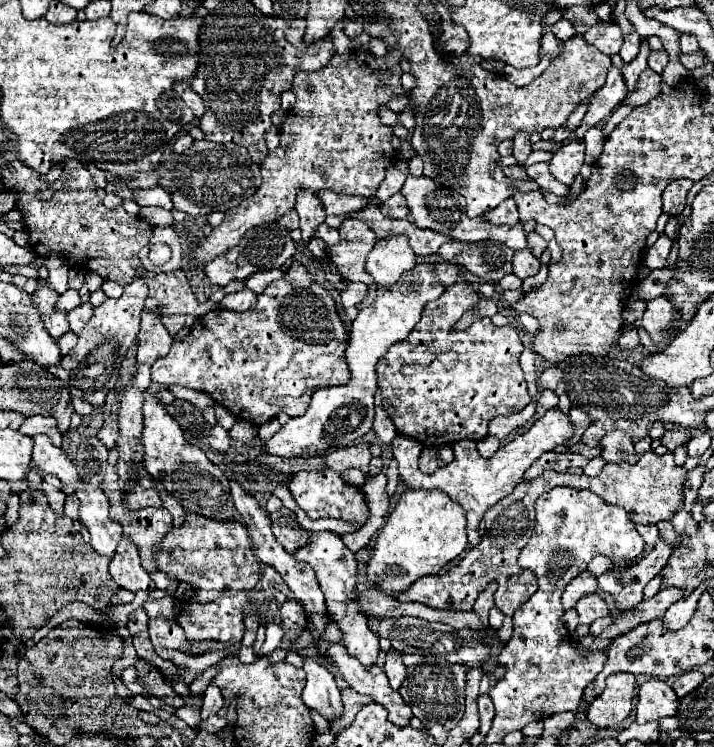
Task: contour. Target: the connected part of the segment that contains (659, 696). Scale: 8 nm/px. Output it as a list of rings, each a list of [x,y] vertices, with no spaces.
[[[650,679],[640,685],[638,689],[638,703],[636,703],[636,723],[660,721],[664,717],[674,717],[678,711],[678,697],[660,679]]]

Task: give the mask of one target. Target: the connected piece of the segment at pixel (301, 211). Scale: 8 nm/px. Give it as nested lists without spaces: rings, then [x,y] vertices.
[[[300,189],[298,199],[296,199],[296,211],[300,215],[300,231],[302,231],[302,241],[310,241],[314,237],[314,231],[320,223],[326,219],[324,205],[318,199],[318,193]]]

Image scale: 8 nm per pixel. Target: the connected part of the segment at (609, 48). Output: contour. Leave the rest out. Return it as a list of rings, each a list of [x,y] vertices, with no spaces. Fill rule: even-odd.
[[[600,21],[600,23],[596,23],[592,29],[588,29],[586,33],[584,33],[584,39],[590,43],[590,45],[594,45],[594,47],[598,47],[602,53],[606,53],[606,55],[616,55],[618,51],[620,51],[620,47],[622,47],[622,41],[624,41],[624,33],[622,33],[622,29],[614,23],[604,23],[604,21]]]

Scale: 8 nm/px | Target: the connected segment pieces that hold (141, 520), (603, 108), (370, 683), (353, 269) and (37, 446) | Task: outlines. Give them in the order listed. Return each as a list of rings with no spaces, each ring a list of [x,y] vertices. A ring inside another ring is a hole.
[[[112,449],[110,451],[110,457],[108,457],[108,469],[106,469],[106,477],[104,477],[104,481],[102,481],[102,485],[100,485],[100,489],[104,491],[104,495],[108,497],[108,501],[110,501],[110,519],[112,521],[118,521],[120,525],[122,525],[122,529],[124,529],[124,537],[130,537],[130,541],[136,545],[136,549],[138,549],[138,553],[140,553],[140,561],[142,561],[142,567],[148,571],[148,573],[152,573],[152,571],[156,571],[156,565],[154,565],[154,559],[152,559],[152,547],[156,545],[156,543],[160,543],[160,539],[170,531],[170,527],[172,527],[172,515],[168,515],[168,511],[164,509],[164,507],[160,507],[160,509],[156,509],[156,507],[146,507],[146,509],[138,509],[138,511],[132,511],[132,509],[126,509],[124,505],[122,505],[122,497],[124,497],[124,493],[126,491],[122,491],[120,489],[120,485],[118,485],[118,455],[116,455],[116,449]]]
[[[612,67],[612,71],[606,77],[606,83],[600,91],[596,91],[588,103],[588,111],[586,117],[582,121],[582,125],[576,129],[576,137],[578,141],[584,139],[584,133],[592,127],[596,127],[602,119],[606,119],[608,115],[614,113],[614,109],[622,103],[622,99],[626,97],[626,85],[622,79],[622,73]]]
[[[340,643],[330,645],[328,657],[336,663],[340,677],[346,681],[346,685],[350,689],[372,697],[374,703],[382,705],[388,711],[390,723],[394,723],[398,727],[410,725],[410,719],[412,719],[410,707],[404,703],[404,699],[400,697],[398,691],[390,689],[388,677],[378,665],[370,667],[370,671],[368,671],[358,659],[348,655],[348,651]]]
[[[346,219],[340,227],[340,243],[330,247],[328,259],[336,265],[338,273],[346,281],[360,281],[372,285],[372,275],[366,273],[364,263],[374,247],[374,233],[360,223],[360,219]]]
[[[34,435],[34,449],[32,449],[32,461],[34,465],[42,471],[42,473],[52,473],[56,475],[64,485],[74,485],[74,487],[82,487],[84,483],[78,479],[76,475],[76,467],[74,463],[64,455],[62,449],[58,449],[52,445],[52,441],[46,435]]]

